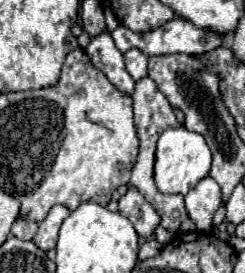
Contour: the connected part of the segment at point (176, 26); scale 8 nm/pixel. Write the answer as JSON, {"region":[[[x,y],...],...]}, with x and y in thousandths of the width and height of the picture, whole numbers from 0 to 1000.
{"region":[[[710,62],[702,77],[686,77],[678,92],[612,114],[612,121],[588,121],[563,128],[547,114],[531,114],[522,99],[490,92],[465,121],[457,121],[457,143],[473,158],[473,172],[514,194],[522,179],[555,172],[571,187],[588,187],[596,201],[686,201],[686,194],[759,194],[759,201],[792,201],[792,209],[816,209],[816,201],[841,201],[890,172],[914,165],[914,128],[906,121],[882,121],[882,114],[857,114],[857,106],[824,106],[824,99],[800,99],[784,92],[767,70],[743,70],[743,62]]]}

